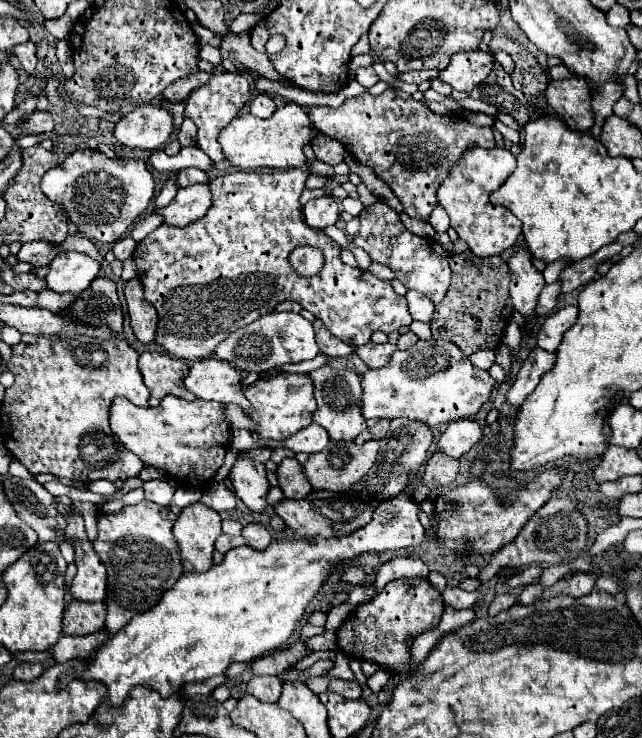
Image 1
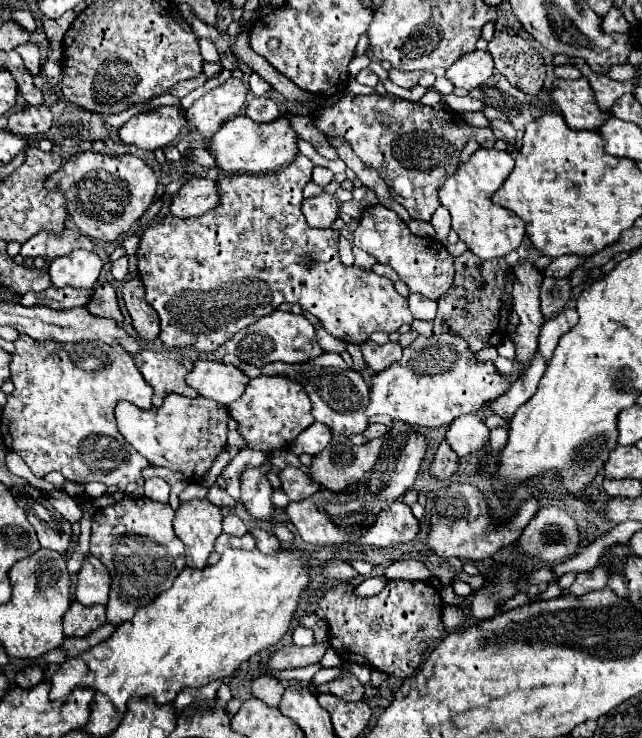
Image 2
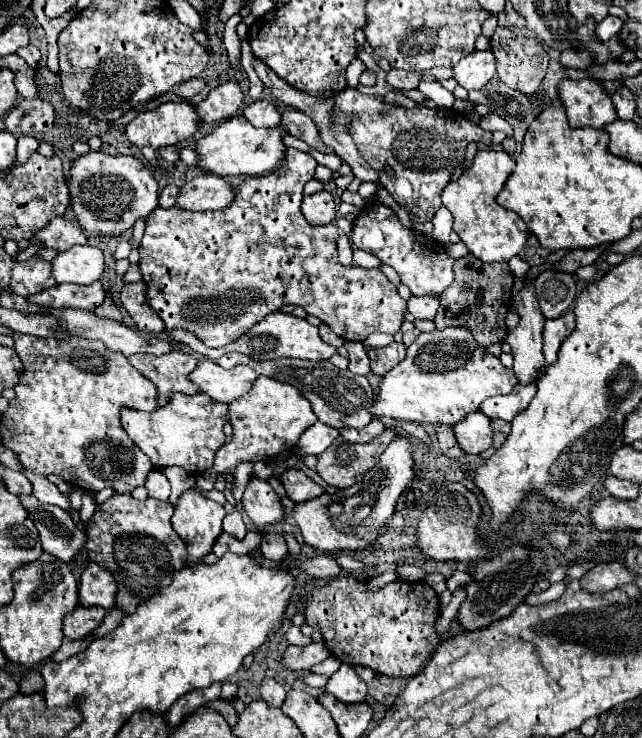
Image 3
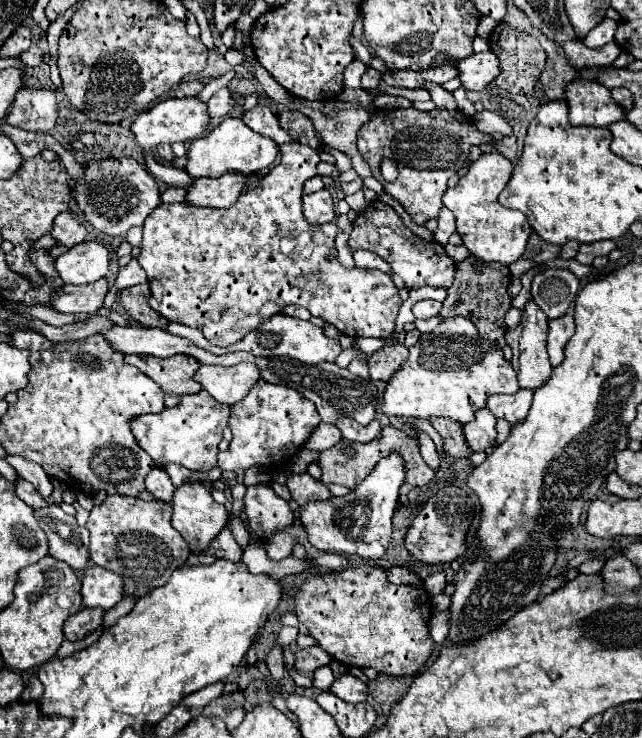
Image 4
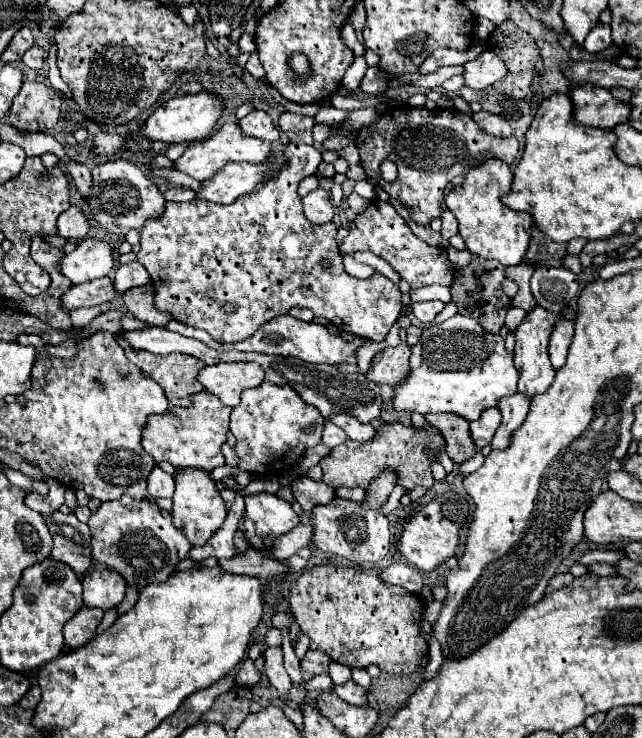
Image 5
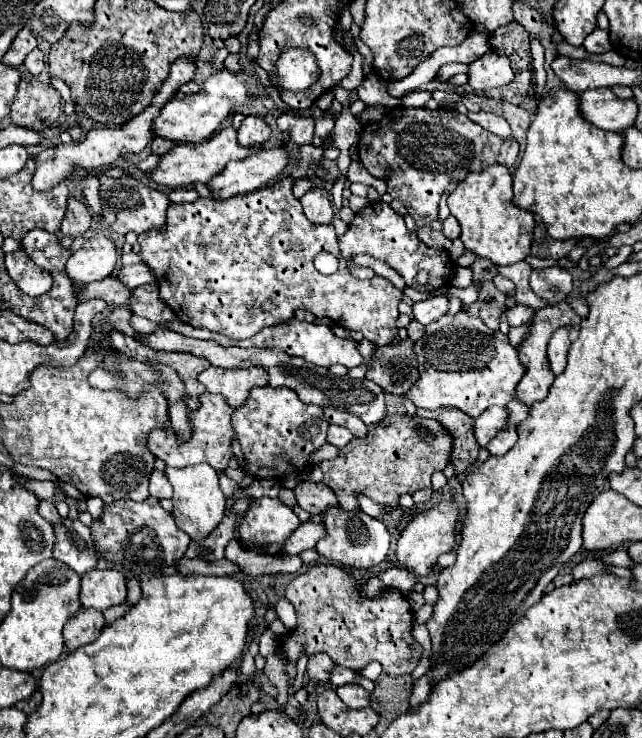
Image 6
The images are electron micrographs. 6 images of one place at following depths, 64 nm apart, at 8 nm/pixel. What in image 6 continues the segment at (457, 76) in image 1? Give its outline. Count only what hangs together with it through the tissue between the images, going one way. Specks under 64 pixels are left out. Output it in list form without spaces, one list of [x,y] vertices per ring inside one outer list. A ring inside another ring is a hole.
[[[492,50],[468,64],[468,86],[476,92],[510,84],[512,78],[514,72],[510,68],[510,60]]]

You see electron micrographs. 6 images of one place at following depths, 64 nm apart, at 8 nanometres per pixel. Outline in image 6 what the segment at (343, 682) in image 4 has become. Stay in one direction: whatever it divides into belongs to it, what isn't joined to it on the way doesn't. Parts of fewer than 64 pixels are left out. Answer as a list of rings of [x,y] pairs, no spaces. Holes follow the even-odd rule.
[[[346,684],[336,688],[336,694],[348,708],[366,708],[370,706],[370,694],[360,684]]]

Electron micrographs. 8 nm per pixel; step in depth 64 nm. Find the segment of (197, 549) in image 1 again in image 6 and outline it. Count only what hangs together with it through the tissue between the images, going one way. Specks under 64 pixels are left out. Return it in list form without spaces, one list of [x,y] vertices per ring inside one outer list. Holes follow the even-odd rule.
[[[208,464],[186,466],[186,468],[166,468],[166,476],[174,488],[174,520],[180,530],[184,530],[190,540],[204,540],[224,518],[226,512],[226,496],[218,486],[218,472]]]

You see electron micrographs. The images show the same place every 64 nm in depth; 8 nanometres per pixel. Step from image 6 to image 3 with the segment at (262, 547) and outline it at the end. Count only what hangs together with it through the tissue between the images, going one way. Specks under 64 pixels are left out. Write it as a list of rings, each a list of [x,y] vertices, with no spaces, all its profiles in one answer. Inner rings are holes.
[[[258,476],[250,478],[242,496],[242,504],[248,518],[258,530],[266,530],[268,526],[278,524],[284,518],[278,494],[266,480],[260,480]]]

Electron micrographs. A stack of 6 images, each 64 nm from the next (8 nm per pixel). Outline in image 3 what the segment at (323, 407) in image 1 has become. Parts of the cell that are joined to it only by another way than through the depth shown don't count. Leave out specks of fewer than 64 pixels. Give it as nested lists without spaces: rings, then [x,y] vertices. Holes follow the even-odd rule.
[[[232,352],[224,354],[220,360],[216,360],[222,368],[232,366],[250,366],[256,374],[264,374],[270,378],[276,378],[280,382],[288,382],[302,390],[302,394],[310,400],[312,412],[318,416],[320,422],[344,430],[344,428],[356,428],[362,430],[370,420],[370,406],[374,404],[374,390],[370,382],[364,376],[352,374],[350,370],[340,370],[332,366],[330,362],[306,362],[306,360],[268,360],[268,362],[256,362],[250,360],[244,354]]]

